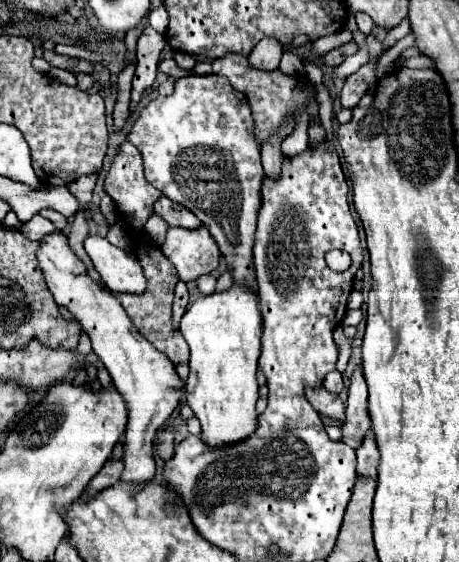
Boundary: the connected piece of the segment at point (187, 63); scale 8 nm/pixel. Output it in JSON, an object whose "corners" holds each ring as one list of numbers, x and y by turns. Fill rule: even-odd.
{"corners":[[176,51,174,54,174,59,177,65,184,70,192,69,199,59,195,55,189,55,186,53,181,53]]}

